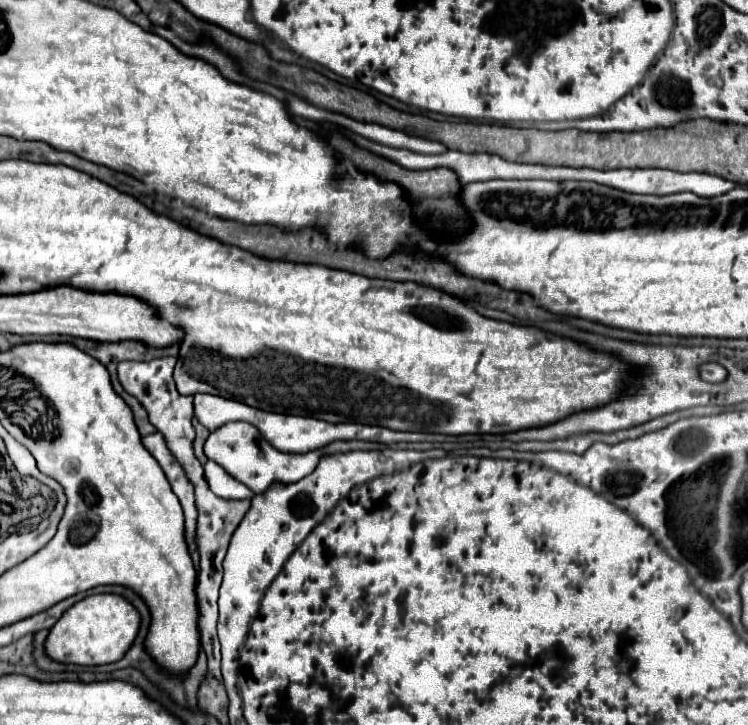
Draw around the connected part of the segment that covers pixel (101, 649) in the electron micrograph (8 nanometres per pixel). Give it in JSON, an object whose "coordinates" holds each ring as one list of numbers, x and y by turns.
{"coordinates":[[94,594,76,602,62,614,60,622,56,622,46,638,46,652,50,658,68,664,112,664,130,650,132,642,138,636,140,622,142,620,138,610,124,596]]}

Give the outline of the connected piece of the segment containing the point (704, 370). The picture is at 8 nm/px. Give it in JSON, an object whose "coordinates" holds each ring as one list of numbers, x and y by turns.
{"coordinates":[[708,362,700,368,700,378,710,382,710,384,718,384,718,382,724,380,724,368,716,362]]}

